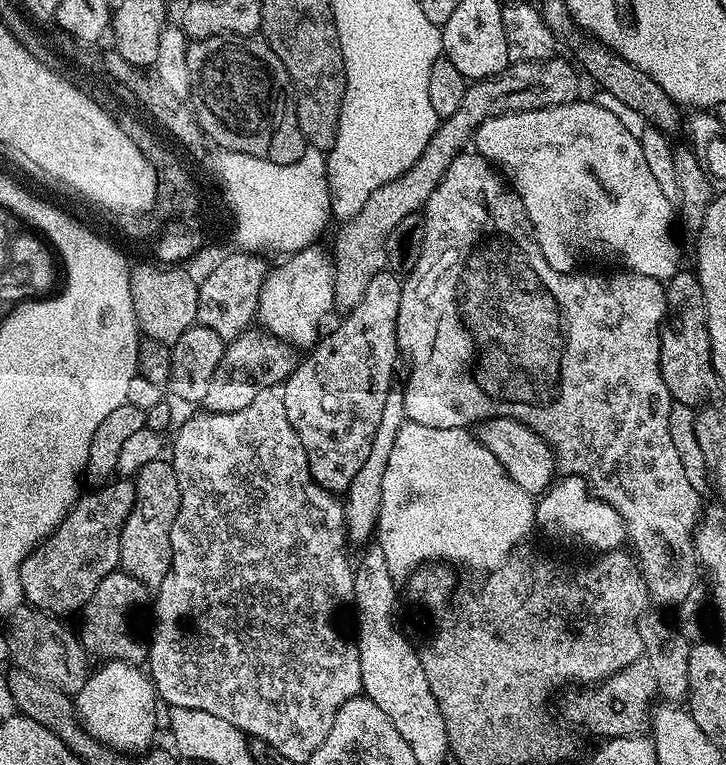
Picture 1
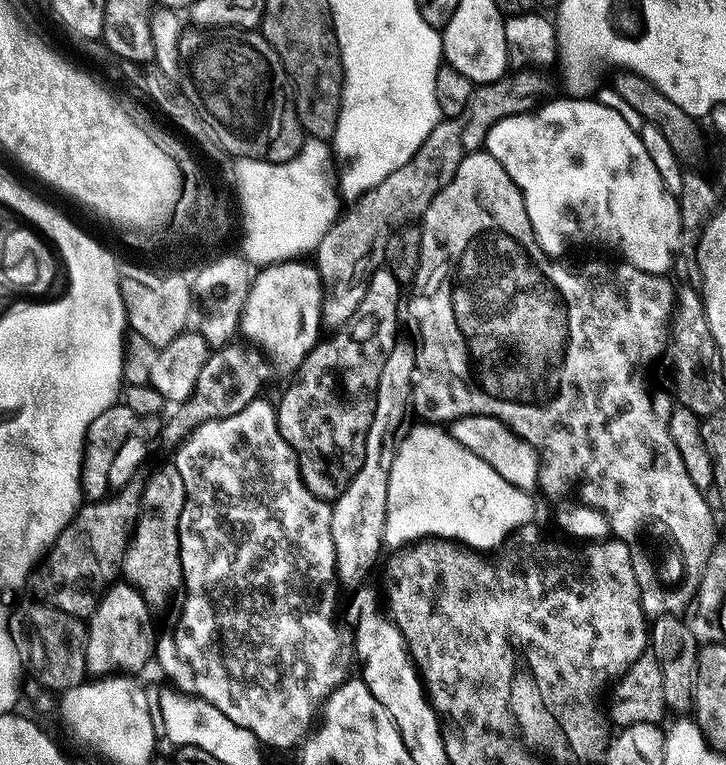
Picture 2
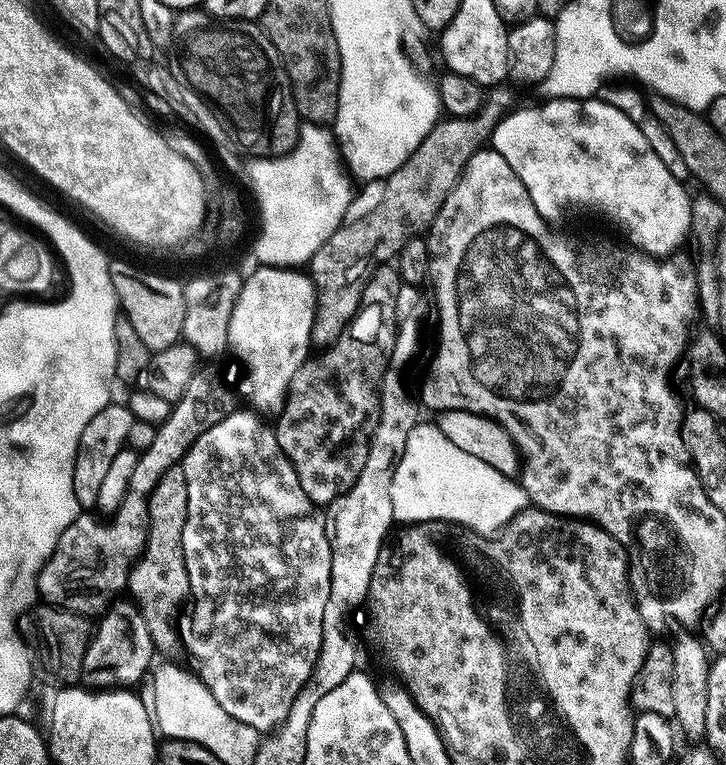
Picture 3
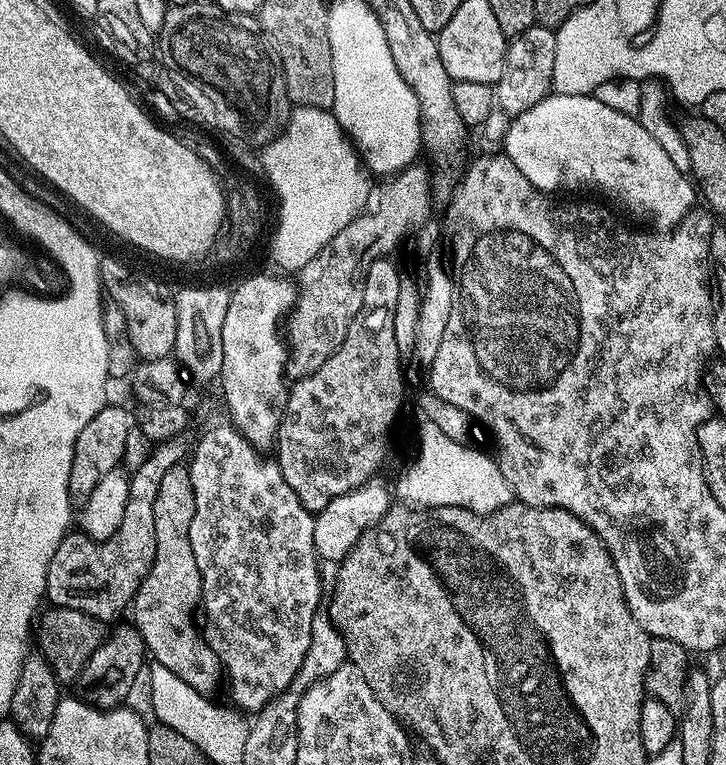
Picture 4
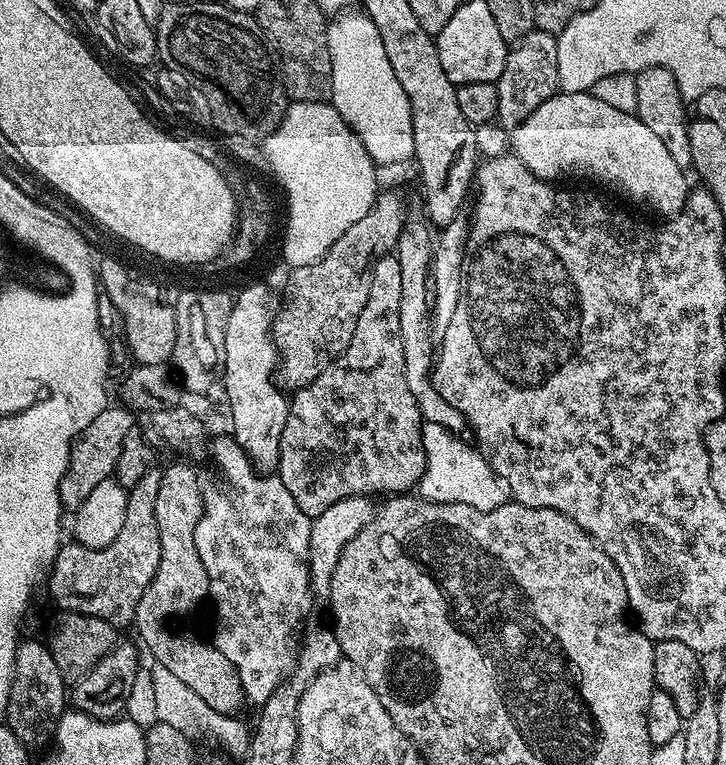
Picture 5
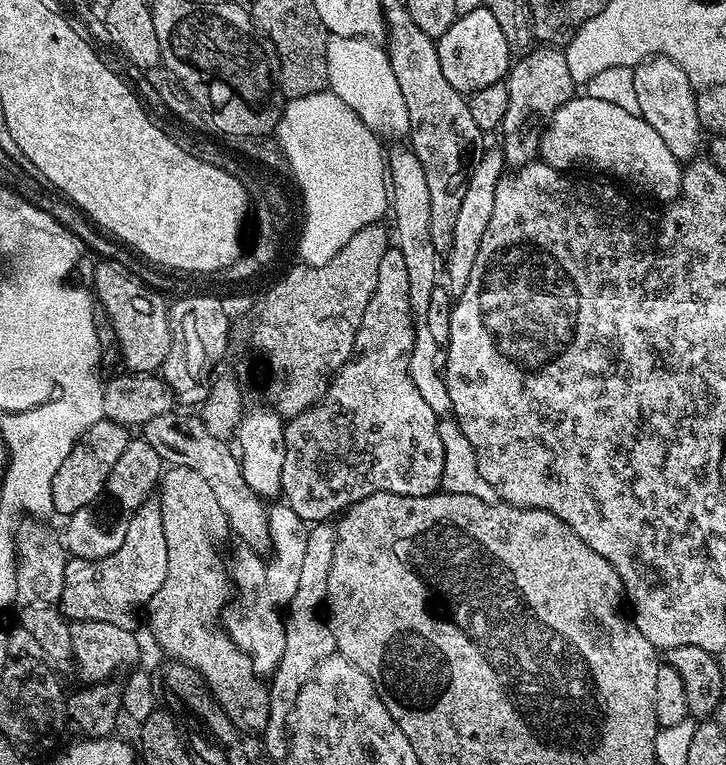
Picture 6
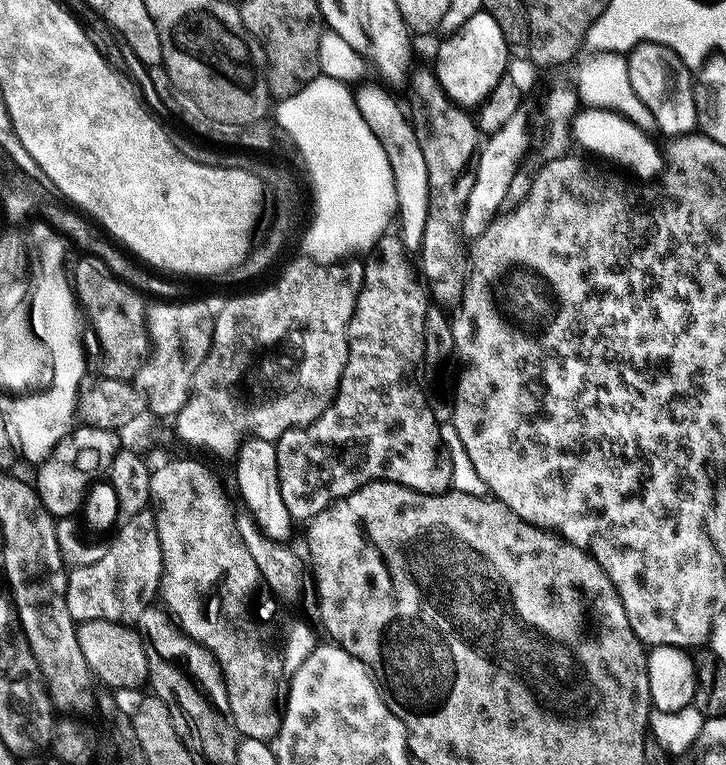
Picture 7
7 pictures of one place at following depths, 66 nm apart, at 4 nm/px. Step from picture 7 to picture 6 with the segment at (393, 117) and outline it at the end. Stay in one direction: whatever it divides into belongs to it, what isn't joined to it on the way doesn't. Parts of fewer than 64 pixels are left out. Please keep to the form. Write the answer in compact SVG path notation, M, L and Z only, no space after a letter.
M407 147L387 149L386 176L390 181L390 216L396 219L394 244L400 249L406 262L406 274L410 281L410 310L416 319L414 350L410 350L410 382L414 382L418 394L422 394L422 399L428 403L430 410L434 410L434 414L440 418L440 410L451 413L452 407L450 390L446 390L446 382L442 375L442 348L436 344L424 321L429 311L431 294L438 282L438 253L434 246L434 238L430 238L430 190L426 186L422 162L418 162L418 158Z

